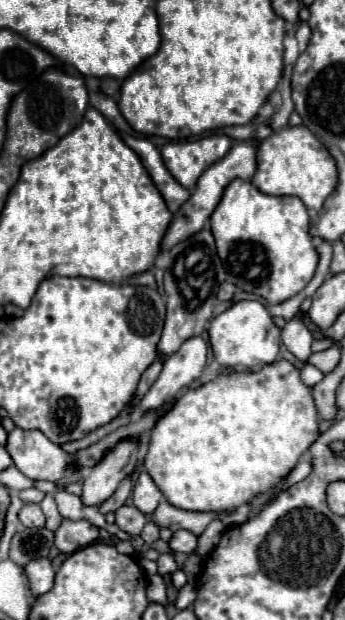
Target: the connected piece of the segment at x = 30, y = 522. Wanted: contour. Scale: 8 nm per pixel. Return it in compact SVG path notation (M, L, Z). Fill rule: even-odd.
M25 504L19 512L19 520L27 528L43 528L45 526L45 516L43 516L39 504Z

